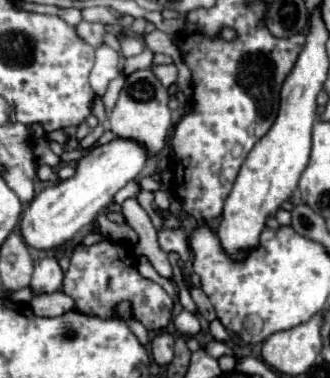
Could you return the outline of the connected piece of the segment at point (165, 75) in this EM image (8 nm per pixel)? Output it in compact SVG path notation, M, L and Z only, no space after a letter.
M169 64L169 66L153 66L155 76L161 80L161 84L165 84L165 88L169 90L171 84L177 82L177 66Z

